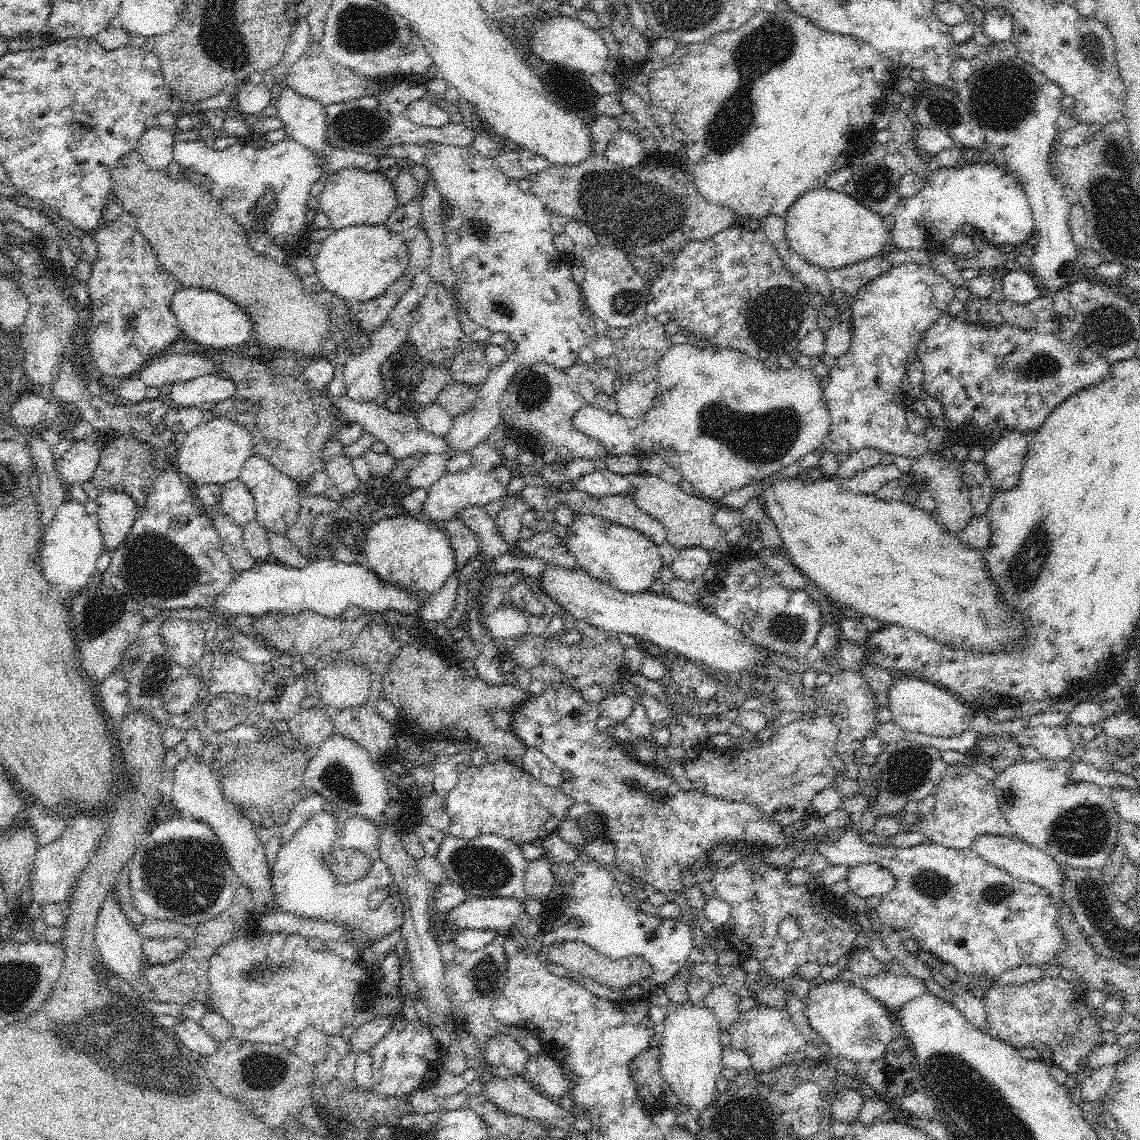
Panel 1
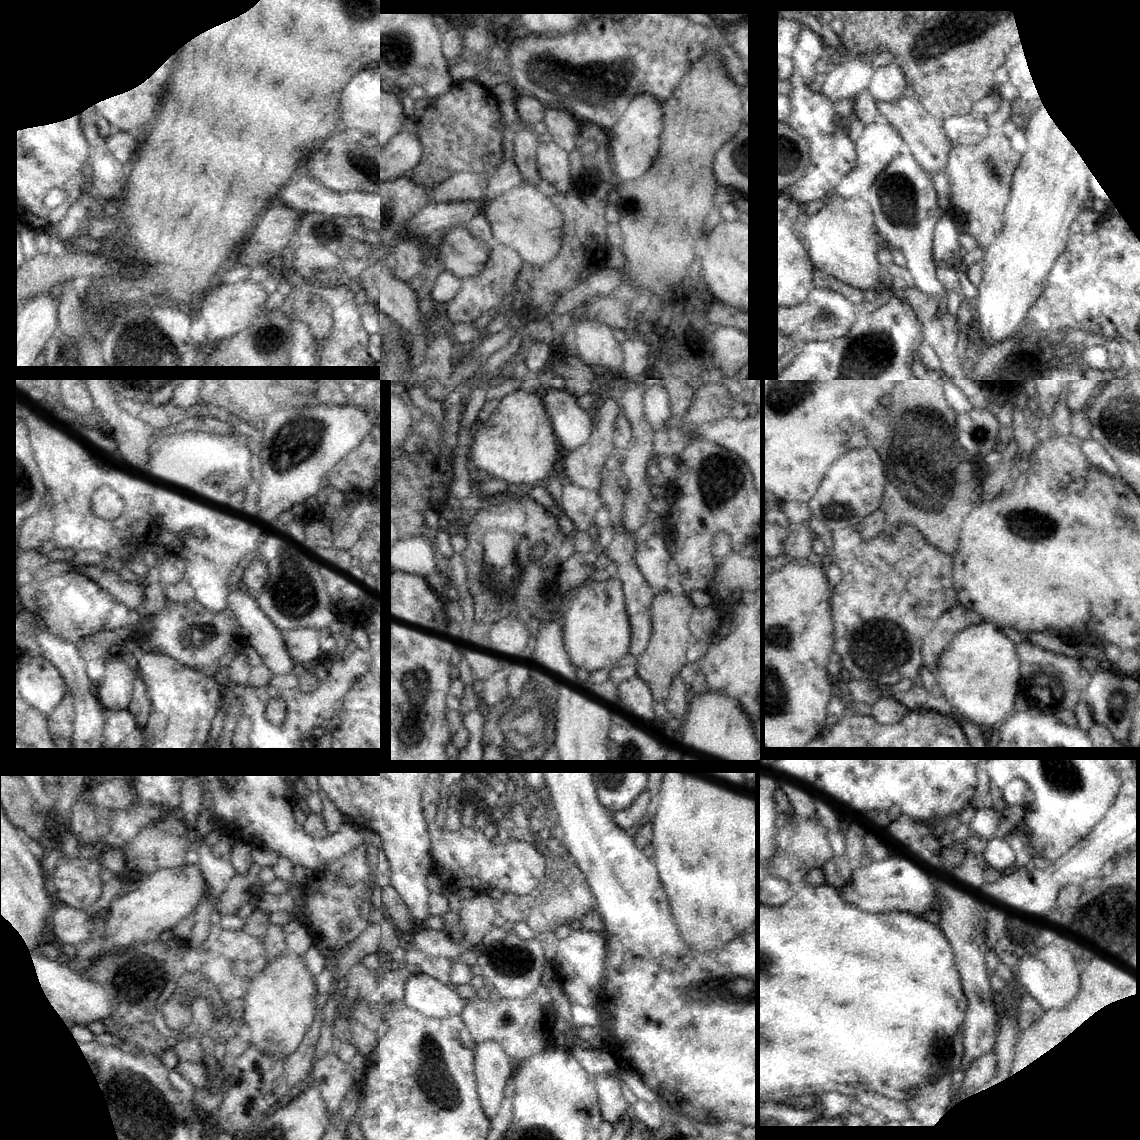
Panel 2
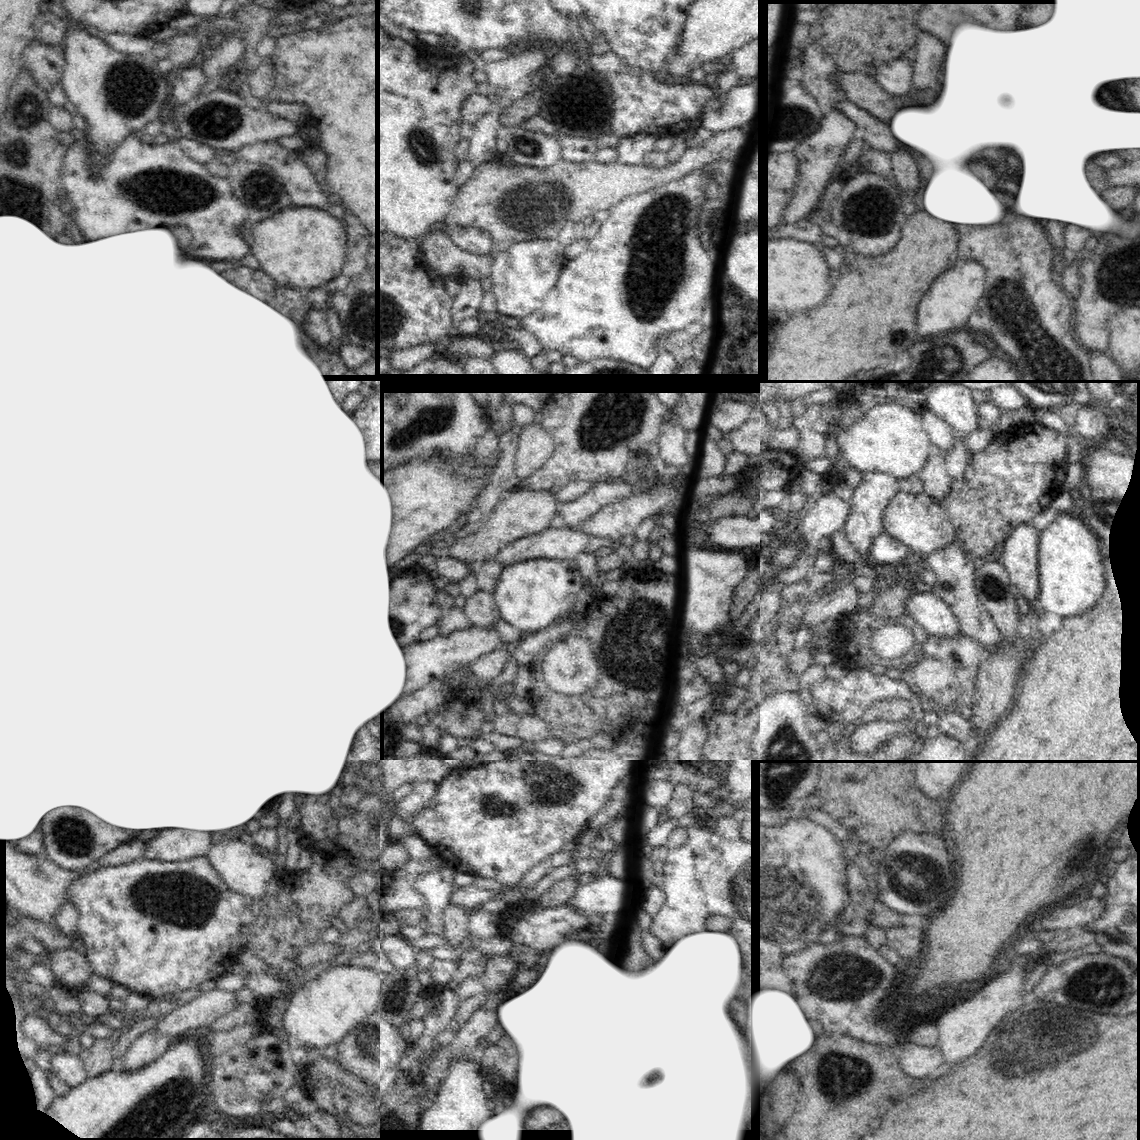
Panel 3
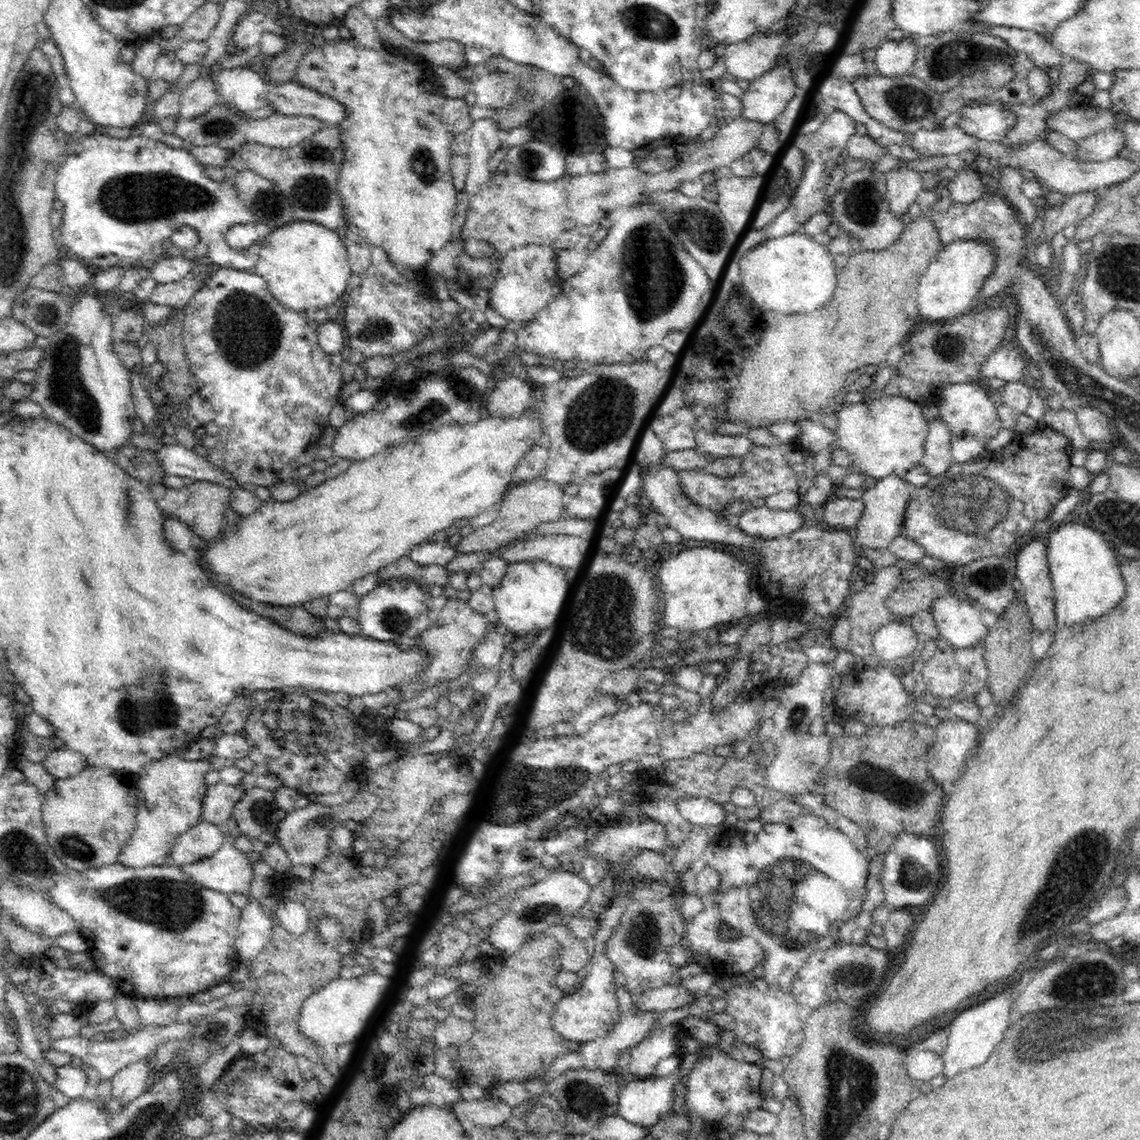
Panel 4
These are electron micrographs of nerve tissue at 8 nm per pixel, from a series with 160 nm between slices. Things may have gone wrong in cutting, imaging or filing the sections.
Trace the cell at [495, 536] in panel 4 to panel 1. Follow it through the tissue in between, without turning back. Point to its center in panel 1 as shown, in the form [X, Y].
[688, 519]

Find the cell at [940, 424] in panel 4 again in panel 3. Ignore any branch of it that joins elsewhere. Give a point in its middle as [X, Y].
[936, 481]

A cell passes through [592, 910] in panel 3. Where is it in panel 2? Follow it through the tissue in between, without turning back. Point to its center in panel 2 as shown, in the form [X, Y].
[258, 632]

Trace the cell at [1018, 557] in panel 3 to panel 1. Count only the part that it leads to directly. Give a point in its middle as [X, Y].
[117, 512]

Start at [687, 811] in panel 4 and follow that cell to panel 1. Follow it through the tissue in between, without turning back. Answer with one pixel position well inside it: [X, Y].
[500, 799]

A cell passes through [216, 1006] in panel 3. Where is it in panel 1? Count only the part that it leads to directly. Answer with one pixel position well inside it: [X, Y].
[892, 990]

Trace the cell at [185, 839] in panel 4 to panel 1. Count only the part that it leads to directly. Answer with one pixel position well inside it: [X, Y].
[1024, 862]

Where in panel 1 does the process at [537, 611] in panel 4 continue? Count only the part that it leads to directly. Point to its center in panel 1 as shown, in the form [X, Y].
[623, 558]

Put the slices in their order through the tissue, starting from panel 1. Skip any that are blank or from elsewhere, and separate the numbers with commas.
1, 2, 3, 4

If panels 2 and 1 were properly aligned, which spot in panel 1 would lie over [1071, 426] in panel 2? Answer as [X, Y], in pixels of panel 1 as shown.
[656, 61]

